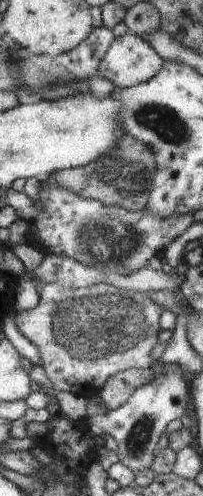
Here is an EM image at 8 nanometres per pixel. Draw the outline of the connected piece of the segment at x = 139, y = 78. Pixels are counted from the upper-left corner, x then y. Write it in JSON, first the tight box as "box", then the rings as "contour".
{"box":[98,33,161,88],"contour":[[[125,33],[109,45],[98,76],[118,88],[130,87],[147,82],[160,69],[161,62],[146,41]]]}

